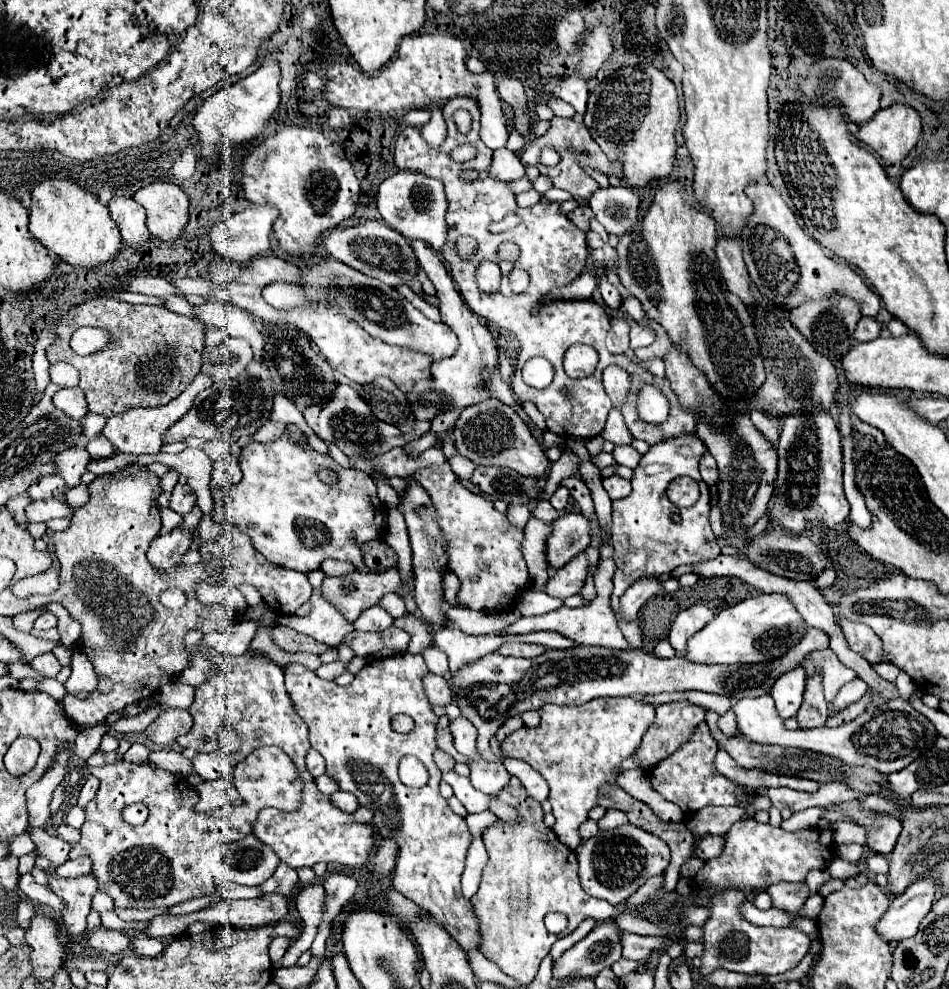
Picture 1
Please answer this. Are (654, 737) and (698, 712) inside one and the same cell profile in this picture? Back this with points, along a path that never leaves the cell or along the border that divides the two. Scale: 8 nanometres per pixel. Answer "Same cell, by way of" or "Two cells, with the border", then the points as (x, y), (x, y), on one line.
Same cell, by way of (696, 719)

